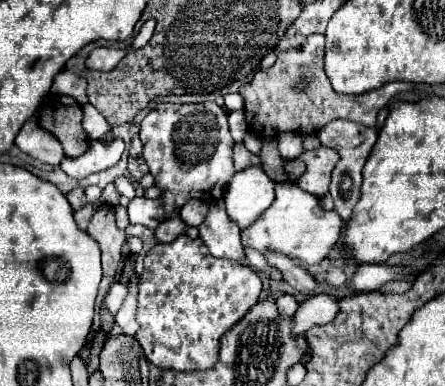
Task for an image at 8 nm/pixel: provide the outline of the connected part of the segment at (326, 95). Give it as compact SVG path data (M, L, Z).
M310 35L302 47L278 53L276 63L256 71L254 79L242 85L238 93L244 99L248 129L256 131L254 135L260 139L274 139L282 131L314 135L334 119L358 121L374 127L378 111L384 109L396 93L408 89L412 89L410 83L396 81L362 95L338 95L324 71L324 35Z

